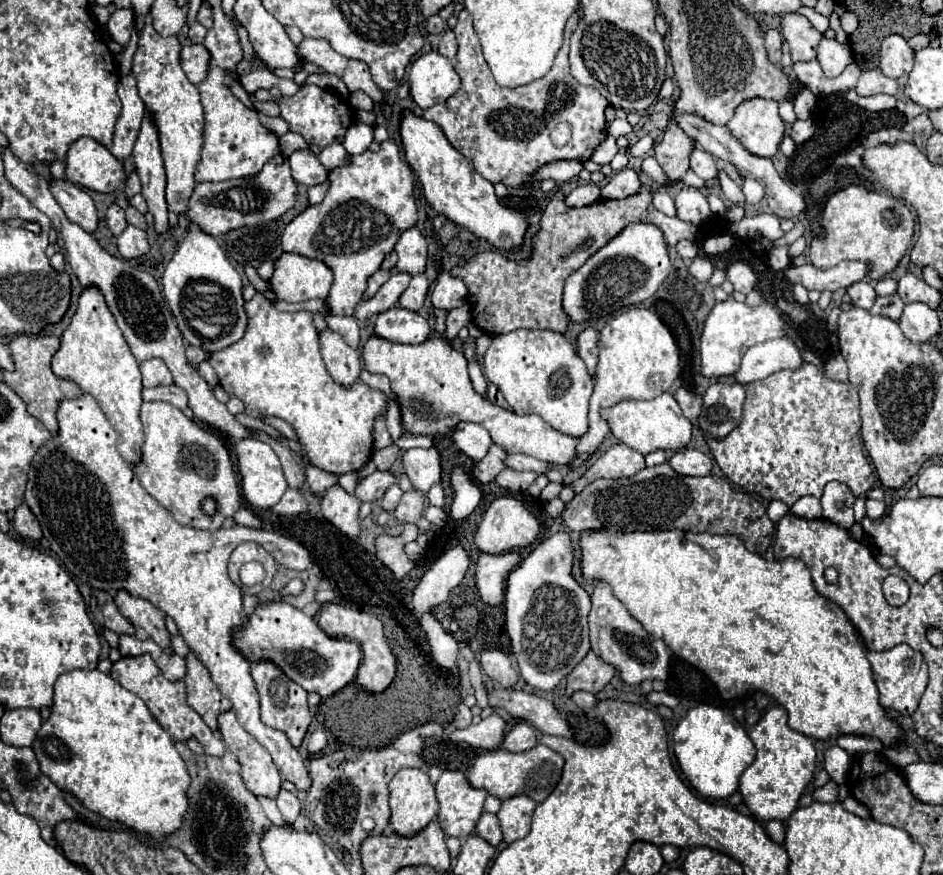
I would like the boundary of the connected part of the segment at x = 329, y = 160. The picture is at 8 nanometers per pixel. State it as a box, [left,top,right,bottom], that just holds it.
[318,141,348,171]

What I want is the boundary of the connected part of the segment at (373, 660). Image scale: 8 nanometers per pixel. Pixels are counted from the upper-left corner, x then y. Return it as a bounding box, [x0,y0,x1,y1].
[318,603,396,693]

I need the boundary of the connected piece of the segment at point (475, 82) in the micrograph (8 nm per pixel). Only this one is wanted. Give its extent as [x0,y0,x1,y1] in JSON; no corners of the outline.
[422,9,610,189]

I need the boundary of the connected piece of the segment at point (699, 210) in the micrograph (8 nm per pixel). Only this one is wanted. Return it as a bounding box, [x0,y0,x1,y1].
[676,187,710,225]

